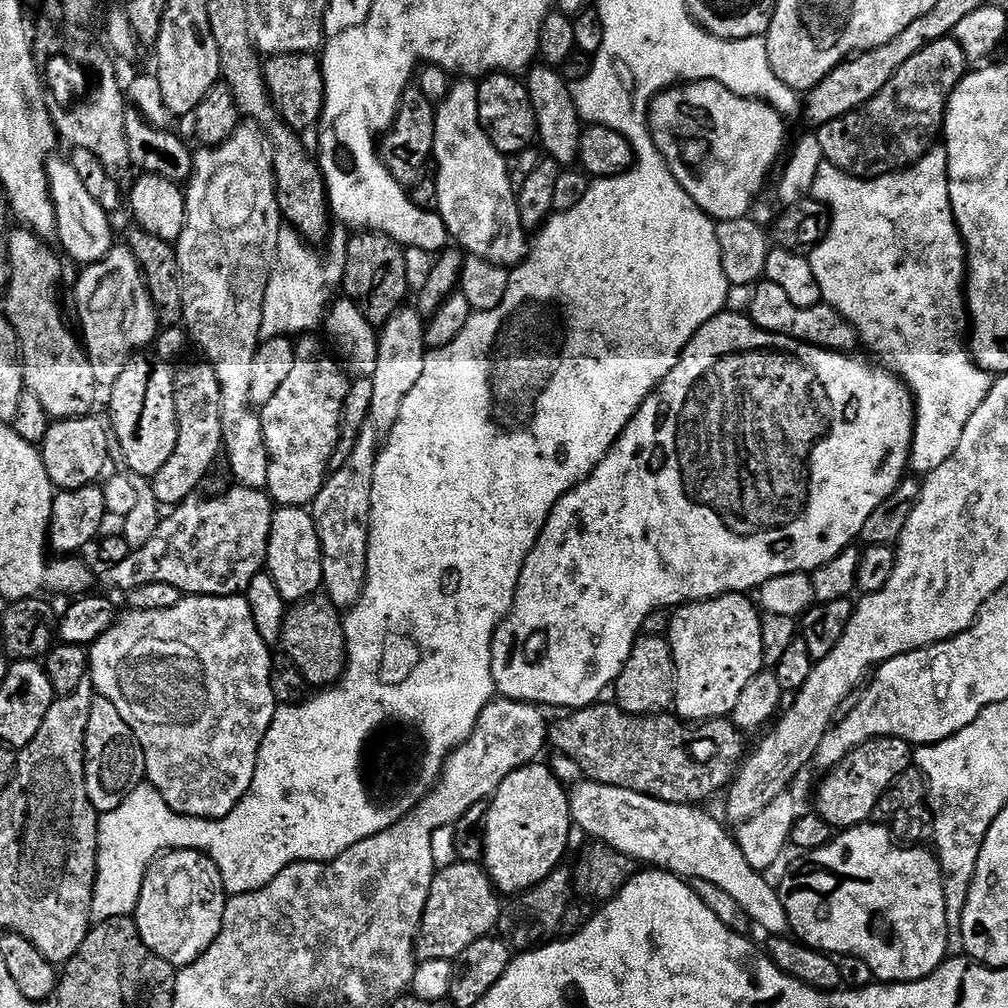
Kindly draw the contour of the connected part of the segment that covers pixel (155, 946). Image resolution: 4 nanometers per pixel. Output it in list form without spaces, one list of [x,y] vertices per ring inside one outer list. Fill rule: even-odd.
[[[166,852],[148,868],[134,919],[138,934],[154,954],[173,966],[193,964],[218,938],[229,902],[218,866],[202,852]]]

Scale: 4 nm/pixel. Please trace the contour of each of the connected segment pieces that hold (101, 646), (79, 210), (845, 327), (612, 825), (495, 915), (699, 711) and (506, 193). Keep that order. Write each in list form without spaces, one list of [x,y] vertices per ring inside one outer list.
[[[185,595],[172,609],[150,610],[149,612],[125,611],[115,624],[106,630],[87,649],[88,671],[92,687],[101,696],[105,696],[126,718],[126,726],[134,730],[138,742],[144,747],[147,783],[157,788],[166,798],[166,806],[180,816],[193,816],[207,820],[221,820],[238,806],[238,802],[250,790],[250,782],[254,782],[254,770],[258,762],[258,750],[270,730],[273,718],[276,717],[278,701],[272,689],[272,656],[270,645],[258,634],[258,626],[254,626],[254,614],[250,614],[250,606],[243,595],[238,596],[190,596]]]
[[[49,159],[48,162],[48,185],[52,201],[56,207],[56,235],[60,240],[59,247],[64,247],[63,255],[77,260],[77,265],[87,266],[98,264],[114,246],[112,240],[112,220],[108,213],[104,212],[99,199],[95,198],[82,186],[78,173],[72,165],[71,159],[56,160]]]
[[[769,282],[755,285],[752,294],[750,319],[764,332],[773,332],[775,336],[788,336],[801,344],[814,344],[818,348],[826,348],[830,352],[851,353],[858,344],[856,329],[840,312],[829,308],[821,302],[812,308],[799,308],[790,302],[781,286]]]
[[[589,780],[573,785],[569,804],[573,823],[581,827],[587,837],[604,841],[633,861],[646,862],[645,865],[672,872],[681,879],[706,881],[721,887],[745,910],[749,921],[755,927],[760,926],[767,935],[785,935],[789,931],[777,887],[750,866],[735,837],[701,807],[666,803],[637,791]]]
[[[458,860],[439,869],[432,877],[427,910],[416,940],[416,957],[420,962],[453,961],[467,946],[489,935],[499,925],[501,897],[487,871],[479,863],[476,864]]]
[[[731,592],[725,596],[716,596],[713,600],[699,600],[693,604],[682,604],[671,613],[666,639],[672,648],[672,657],[676,667],[676,694],[674,712],[685,722],[703,722],[731,717],[742,690],[762,671],[765,671],[762,658],[761,609],[748,601],[742,592]]]
[[[460,78],[449,87],[443,100],[435,105],[434,122],[434,168],[436,164],[436,204],[440,216],[446,222],[449,237],[465,253],[473,257],[488,260],[501,266],[515,266],[528,254],[529,237],[520,220],[520,211],[516,205],[517,189],[512,188],[513,177],[505,153],[500,152],[490,142],[484,127],[480,124],[481,105],[478,102],[478,84],[472,78]]]

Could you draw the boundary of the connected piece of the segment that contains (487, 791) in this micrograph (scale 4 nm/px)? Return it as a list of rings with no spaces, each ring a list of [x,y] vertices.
[[[494,698],[482,710],[470,738],[466,738],[464,744],[451,749],[450,755],[444,761],[442,775],[436,789],[437,792],[429,791],[426,796],[428,812],[432,815],[433,825],[436,828],[453,827],[458,825],[460,819],[471,810],[475,804],[483,805],[491,801],[495,796],[498,786],[514,770],[524,768],[528,764],[541,759],[540,751],[546,748],[548,744],[549,721],[544,721],[545,713],[535,704],[523,704],[520,700],[505,700],[503,698]]]

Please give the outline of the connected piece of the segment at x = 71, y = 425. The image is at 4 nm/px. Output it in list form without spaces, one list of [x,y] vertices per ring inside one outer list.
[[[95,415],[52,422],[39,449],[46,474],[56,490],[78,490],[87,484],[95,484],[101,479],[99,476],[104,467],[107,469],[110,464],[105,431]]]

